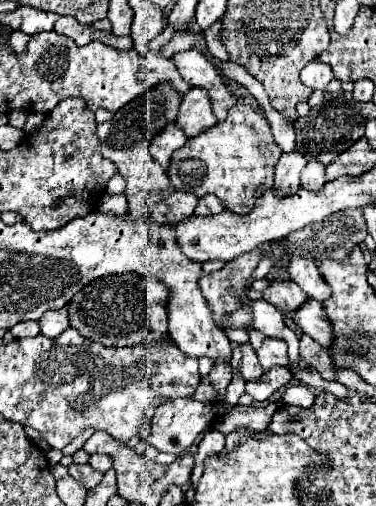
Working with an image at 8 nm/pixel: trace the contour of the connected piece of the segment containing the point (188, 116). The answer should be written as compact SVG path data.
M192 88L182 98L176 122L182 126L188 138L212 128L218 122L212 112L212 100L204 88Z

